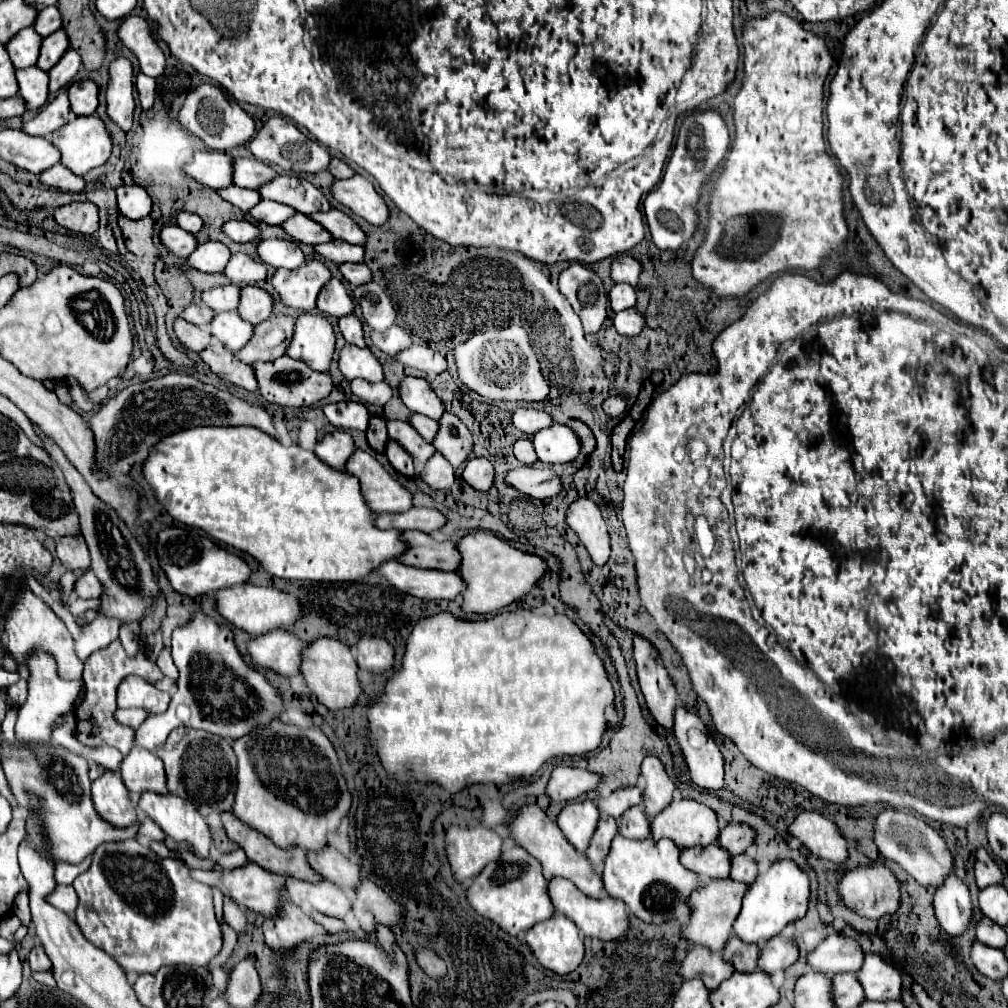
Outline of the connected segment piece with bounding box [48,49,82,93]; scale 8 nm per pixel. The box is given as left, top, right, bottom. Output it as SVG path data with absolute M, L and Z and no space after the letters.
M68 49L62 55L62 59L48 71L48 75L50 75L50 93L56 93L58 89L72 83L80 67L82 67L82 57L74 49Z

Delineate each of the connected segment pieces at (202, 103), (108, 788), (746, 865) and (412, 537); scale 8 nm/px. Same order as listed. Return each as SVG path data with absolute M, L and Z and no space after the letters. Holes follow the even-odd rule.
M202 83L188 91L186 101L180 109L178 121L188 131L198 135L210 149L216 149L216 151L228 151L232 147L244 145L256 133L254 119L244 109L240 109L240 105L226 91L222 91L218 85L212 85L212 83ZM202 113L204 113L204 123L200 121Z
M106 769L96 781L92 781L92 797L96 811L118 827L128 827L138 819L136 805L132 803L130 791L122 783L122 775Z
M746 853L736 855L732 859L732 871L730 871L732 879L742 881L742 883L752 883L756 879L756 875L758 875L758 863L756 863L756 859L752 859Z
M404 531L404 539L410 543L410 551L402 555L404 563L424 569L458 569L458 547L454 547L456 541L436 541L422 531Z

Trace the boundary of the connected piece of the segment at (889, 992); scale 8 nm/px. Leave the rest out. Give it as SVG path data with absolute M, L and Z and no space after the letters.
M868 953L862 969L856 973L858 981L864 987L866 999L886 1001L894 999L902 991L902 975L896 965L886 961L878 953Z

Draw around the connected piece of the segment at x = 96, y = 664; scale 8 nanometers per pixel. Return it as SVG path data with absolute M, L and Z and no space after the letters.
M116 639L114 643L110 643L110 647L104 647L102 651L94 651L94 655L86 659L82 673L84 697L80 705L76 707L76 739L82 745L88 745L88 747L110 745L110 747L120 749L122 755L128 755L130 749L134 747L134 727L126 727L114 719L116 709L118 709L116 689L118 689L118 683L128 675L138 675L150 683L156 683L164 677L158 665L146 659L146 649L140 649L136 655L128 655L120 639Z

